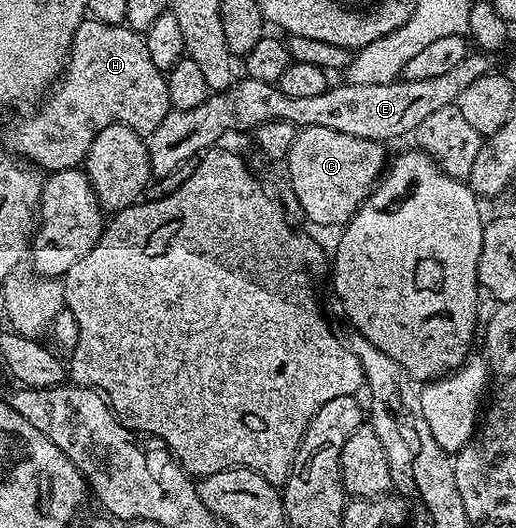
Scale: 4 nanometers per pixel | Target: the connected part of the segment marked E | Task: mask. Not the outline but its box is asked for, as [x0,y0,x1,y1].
[146,52,492,178]

